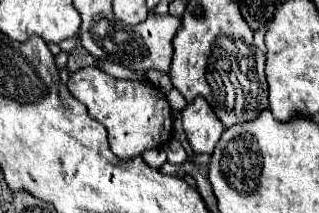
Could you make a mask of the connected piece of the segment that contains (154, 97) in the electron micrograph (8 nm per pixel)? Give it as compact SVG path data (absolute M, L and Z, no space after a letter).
M81 68L71 74L67 82L69 92L81 104L87 106L89 114L99 120L109 132L109 146L119 158L135 158L151 148L161 148L173 134L171 106L165 94L149 82L117 80L101 68Z

